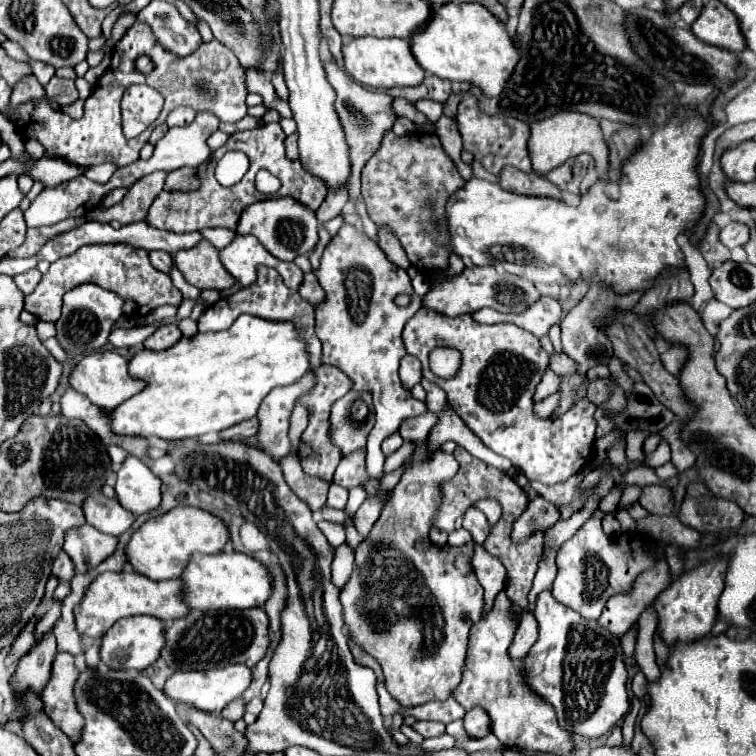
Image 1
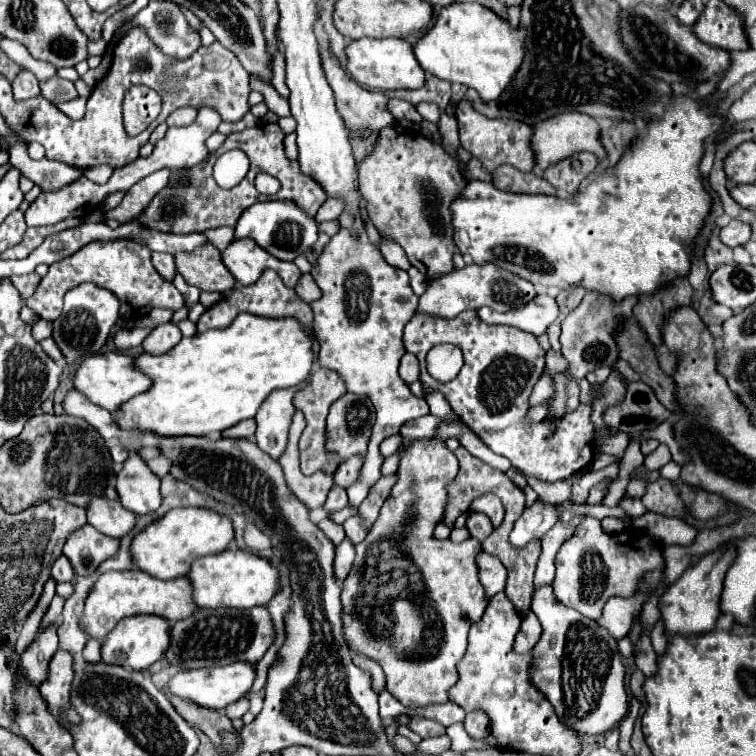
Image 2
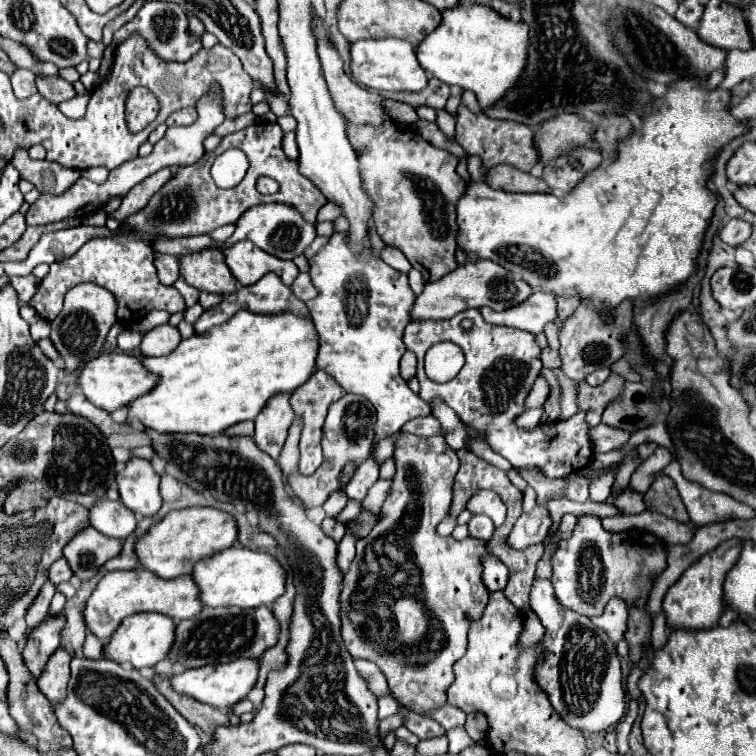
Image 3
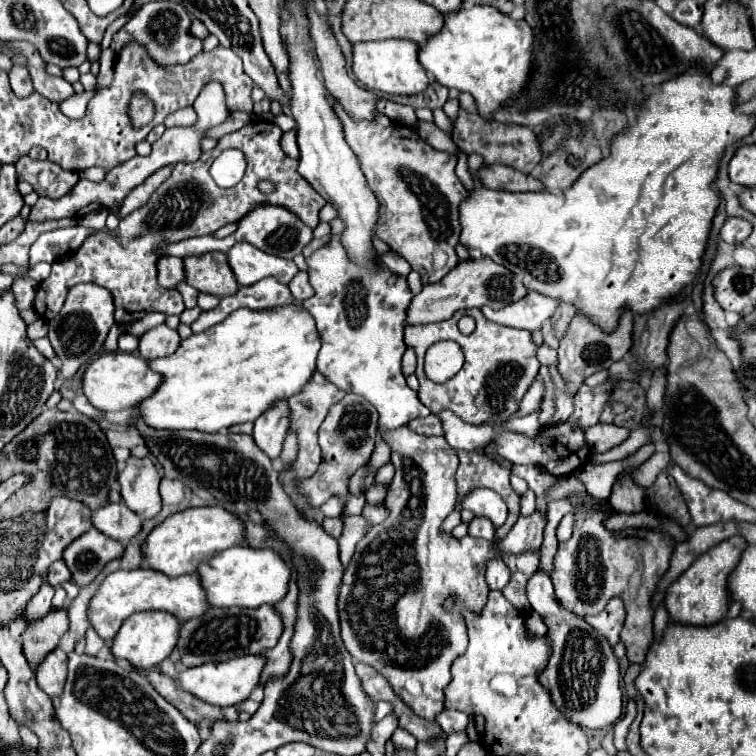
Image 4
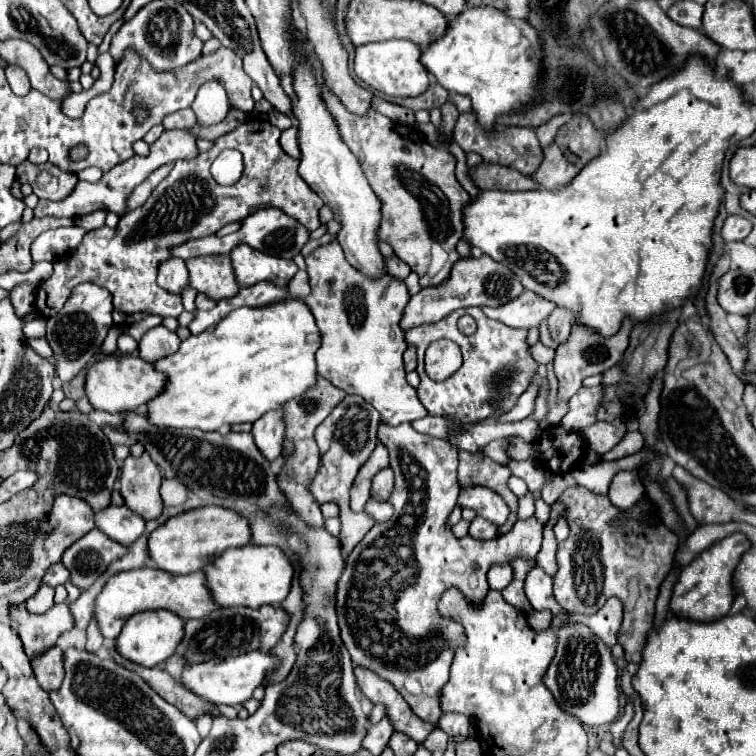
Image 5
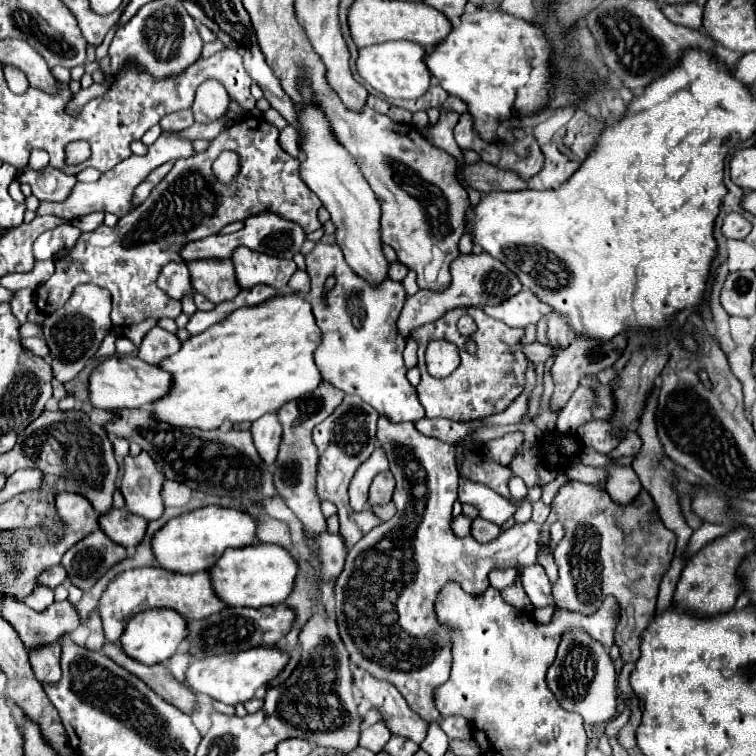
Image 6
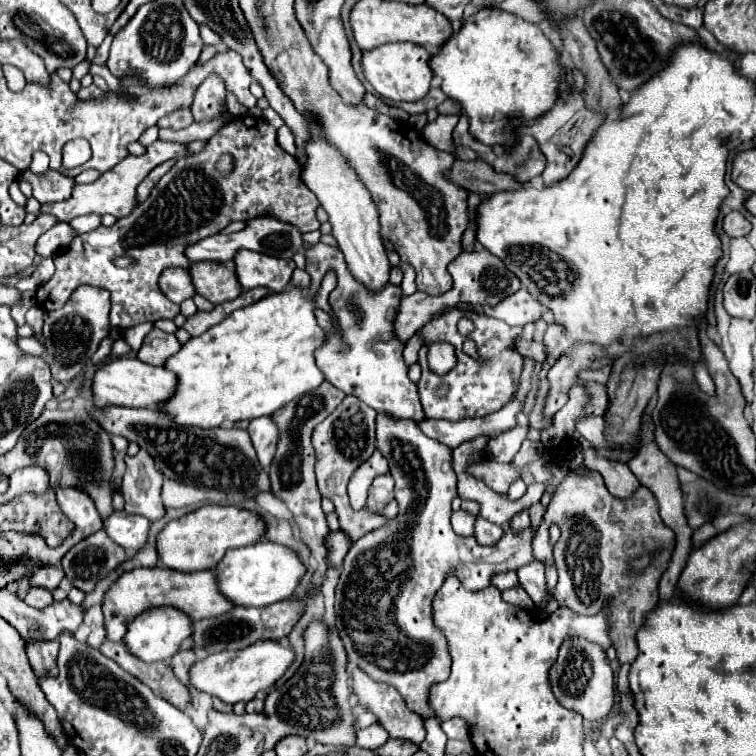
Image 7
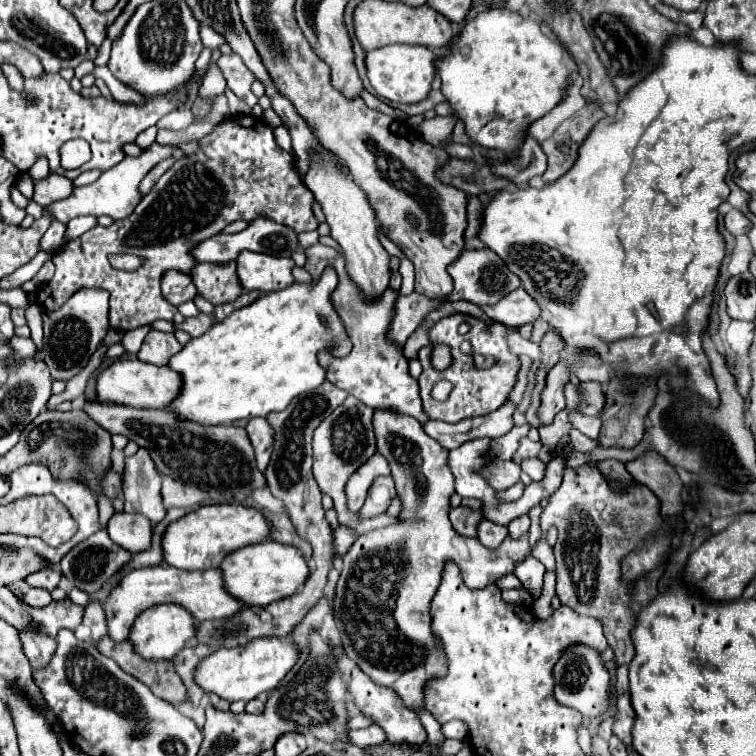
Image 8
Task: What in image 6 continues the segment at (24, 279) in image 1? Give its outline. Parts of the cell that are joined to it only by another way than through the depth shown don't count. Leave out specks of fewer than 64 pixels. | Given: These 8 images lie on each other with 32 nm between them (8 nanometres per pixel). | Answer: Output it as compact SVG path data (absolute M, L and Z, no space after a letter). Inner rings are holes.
M22 288L14 292L12 298L12 312L20 322L26 322L26 314L34 308L34 292L30 288Z

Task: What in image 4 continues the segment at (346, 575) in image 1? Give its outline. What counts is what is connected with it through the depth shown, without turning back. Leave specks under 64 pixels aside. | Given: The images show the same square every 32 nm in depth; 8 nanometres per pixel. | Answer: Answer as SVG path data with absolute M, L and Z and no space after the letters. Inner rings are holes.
M341 516L343 523L342 535L338 539L339 555L342 566L346 568L352 560L352 552L356 548L356 542L366 534L368 522L362 516Z

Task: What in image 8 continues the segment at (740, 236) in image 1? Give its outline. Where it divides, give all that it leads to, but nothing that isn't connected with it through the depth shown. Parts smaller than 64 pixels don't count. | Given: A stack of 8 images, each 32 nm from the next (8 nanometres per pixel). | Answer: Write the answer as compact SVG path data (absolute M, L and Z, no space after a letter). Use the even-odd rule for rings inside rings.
M730 210L726 216L724 216L724 226L726 230L732 234L732 236L742 236L742 234L748 234L750 228L752 228L752 222L738 210Z

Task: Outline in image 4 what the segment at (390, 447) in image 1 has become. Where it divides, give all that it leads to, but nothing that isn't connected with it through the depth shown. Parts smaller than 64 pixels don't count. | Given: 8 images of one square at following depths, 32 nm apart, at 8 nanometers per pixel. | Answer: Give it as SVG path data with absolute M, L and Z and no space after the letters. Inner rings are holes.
M380 438L380 440L376 442L374 452L372 452L370 464L374 464L374 468L380 468L380 466L384 466L388 460L390 460L390 444Z

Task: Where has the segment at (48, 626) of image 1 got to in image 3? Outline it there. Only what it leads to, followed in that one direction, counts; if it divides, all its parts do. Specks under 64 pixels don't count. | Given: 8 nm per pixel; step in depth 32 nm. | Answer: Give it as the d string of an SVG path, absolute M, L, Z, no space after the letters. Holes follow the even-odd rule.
M56 592L54 598L52 598L52 604L50 604L50 610L48 610L48 618L56 618L56 616L62 616L62 608L64 608L64 594Z

